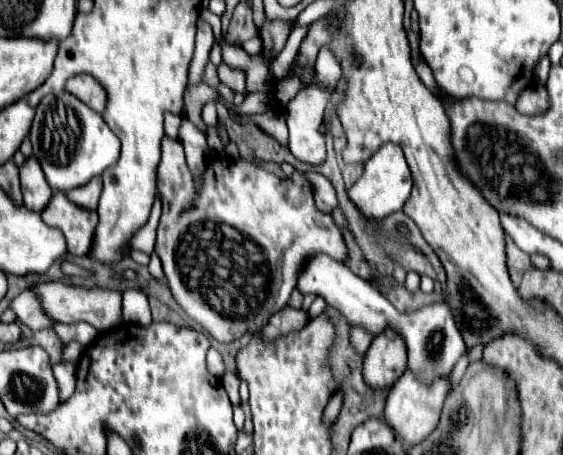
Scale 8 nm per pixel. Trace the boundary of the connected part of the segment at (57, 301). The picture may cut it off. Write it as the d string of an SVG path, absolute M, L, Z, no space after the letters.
M61 281L39 283L33 287L33 291L39 295L39 299L45 307L45 313L49 317L53 317L57 323L87 321L93 327L97 327L99 333L105 333L123 321L123 309L121 309L123 293L121 291L109 291L109 289L99 289L99 287L85 289L85 287L77 287L77 285L65 285Z

